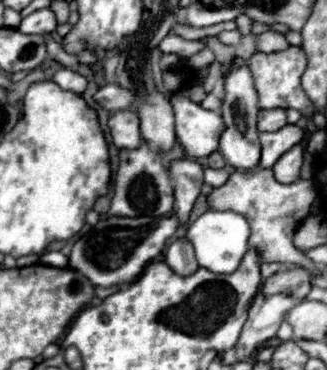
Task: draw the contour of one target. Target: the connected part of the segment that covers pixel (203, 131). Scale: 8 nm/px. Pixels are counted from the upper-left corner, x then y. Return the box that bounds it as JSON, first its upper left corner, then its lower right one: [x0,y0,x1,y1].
[171,92,223,158]

